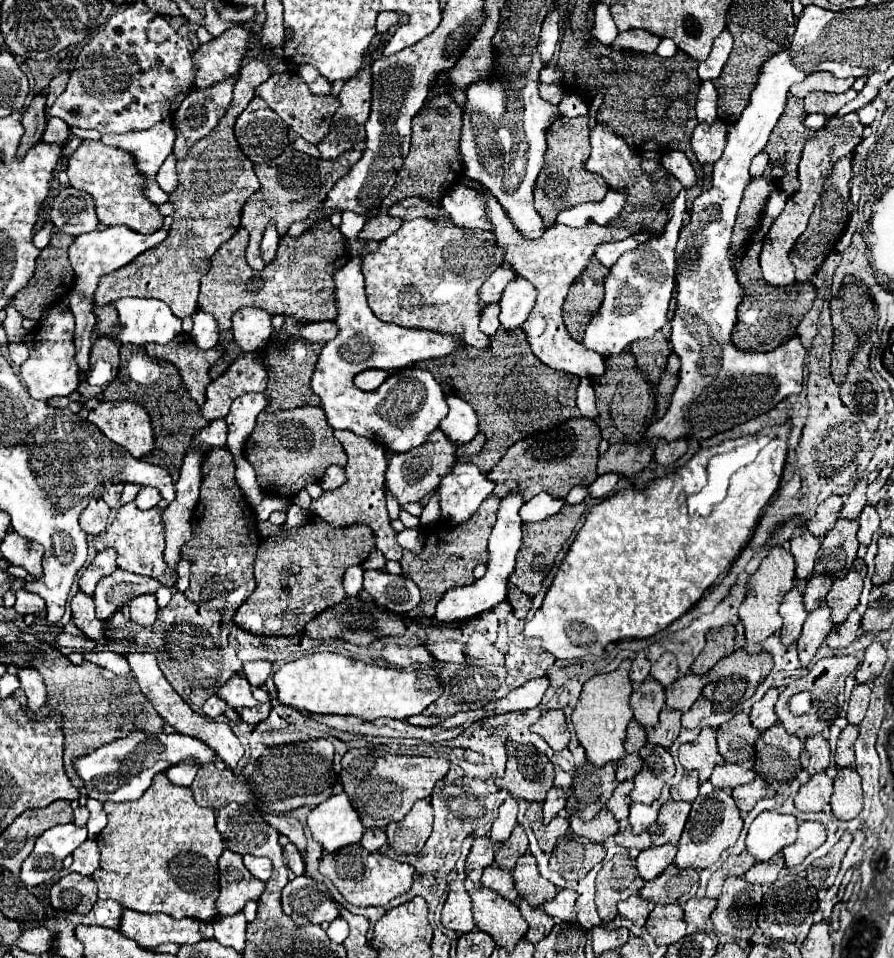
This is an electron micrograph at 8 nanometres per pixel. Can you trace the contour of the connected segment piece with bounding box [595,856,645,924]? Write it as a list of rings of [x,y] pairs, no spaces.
[[[615,856],[603,864],[597,874],[595,906],[601,920],[607,924],[617,916],[617,904],[641,890],[645,882],[639,878],[635,862],[631,858]]]

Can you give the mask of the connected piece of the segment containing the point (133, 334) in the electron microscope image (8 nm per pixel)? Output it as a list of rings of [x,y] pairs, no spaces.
[[[121,298],[117,302],[113,302],[113,306],[117,308],[119,312],[119,320],[121,320],[121,334],[119,334],[119,340],[125,344],[125,342],[131,342],[135,346],[145,346],[149,342],[155,342],[155,344],[167,344],[171,342],[177,334],[183,332],[181,328],[181,320],[169,310],[169,306],[161,300],[143,300],[143,298]]]

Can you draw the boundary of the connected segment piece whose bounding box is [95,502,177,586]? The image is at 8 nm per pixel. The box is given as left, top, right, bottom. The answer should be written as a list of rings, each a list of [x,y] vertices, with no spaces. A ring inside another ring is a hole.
[[[133,502],[121,506],[117,510],[111,526],[107,526],[105,532],[99,536],[95,548],[99,552],[103,552],[105,548],[117,550],[117,566],[123,570],[157,578],[161,584],[165,582],[165,586],[175,586],[177,574],[173,570],[169,570],[167,564],[163,562],[165,540],[163,540],[163,524],[161,524],[161,510],[159,508],[139,510]]]

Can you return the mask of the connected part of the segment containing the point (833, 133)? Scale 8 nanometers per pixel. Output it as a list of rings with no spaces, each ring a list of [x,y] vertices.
[[[847,114],[843,118],[831,118],[821,130],[815,132],[815,136],[805,144],[803,148],[803,156],[799,162],[799,190],[795,194],[789,196],[785,210],[777,216],[775,224],[771,226],[771,230],[767,232],[765,240],[763,240],[763,252],[761,252],[761,270],[763,270],[763,278],[771,284],[771,286],[791,286],[795,282],[795,268],[791,264],[791,250],[793,244],[797,242],[799,234],[807,228],[807,220],[815,208],[815,202],[821,196],[823,184],[829,178],[835,162],[843,156],[849,156],[855,146],[861,142],[861,132],[863,126],[857,118],[857,114]]]

